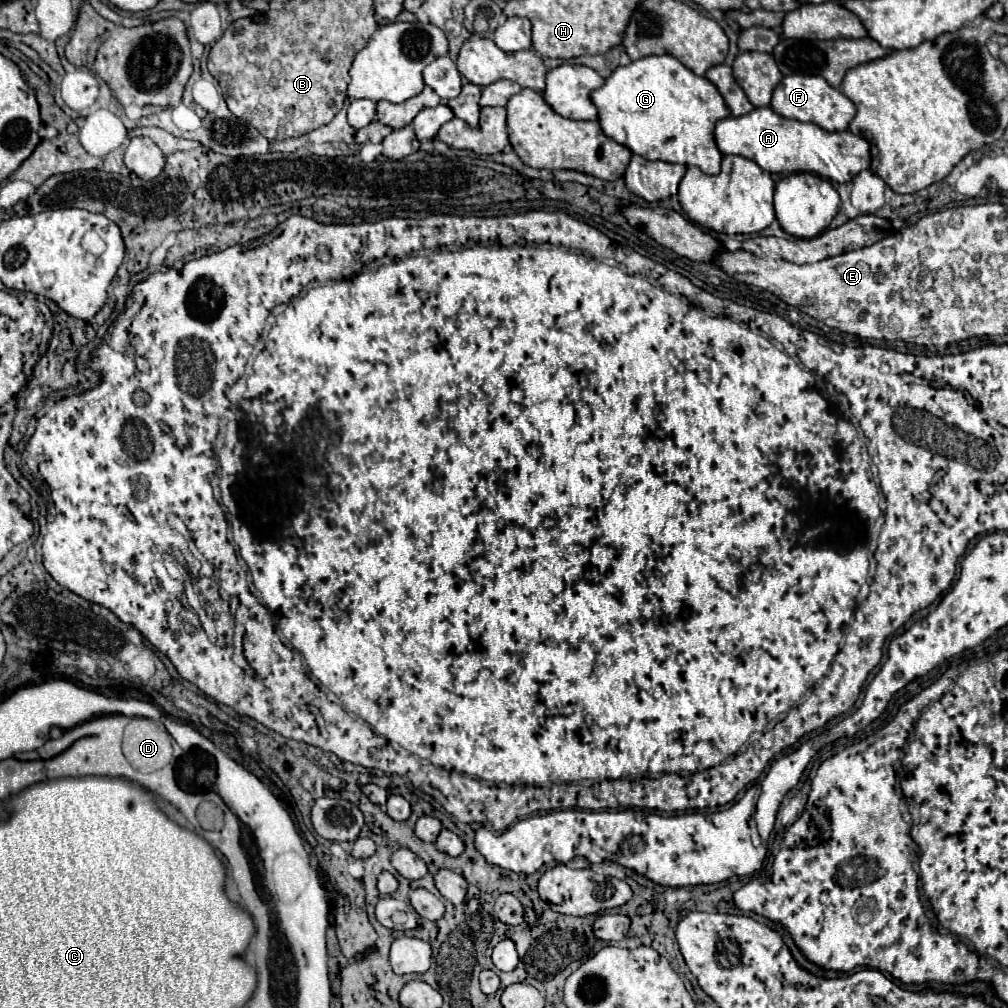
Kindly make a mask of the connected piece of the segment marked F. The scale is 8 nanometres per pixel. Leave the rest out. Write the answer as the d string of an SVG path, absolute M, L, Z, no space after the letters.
M806 74L784 76L774 90L770 106L774 112L778 112L784 118L812 122L828 132L848 130L848 124L856 116L856 106L850 98L846 98L838 88L832 88L822 76L806 76Z

